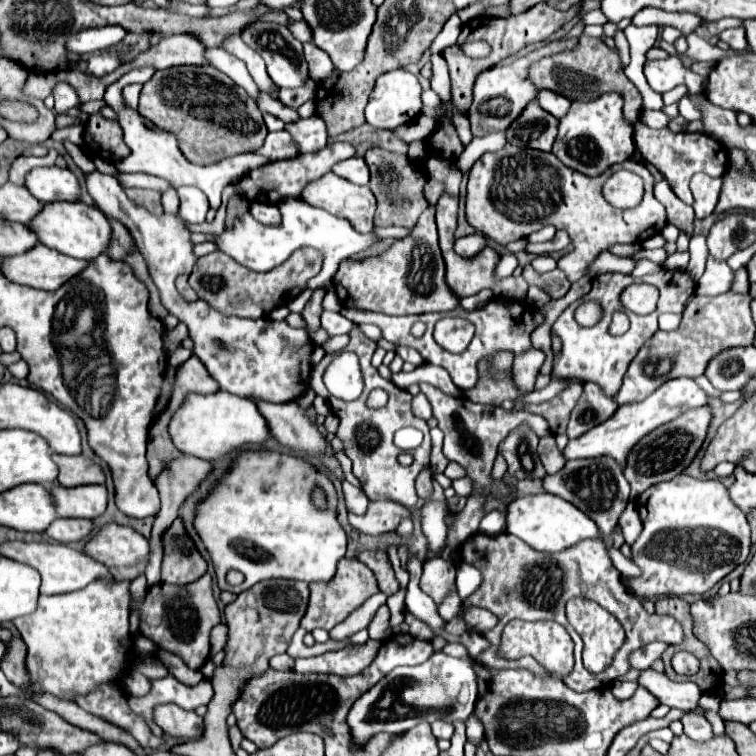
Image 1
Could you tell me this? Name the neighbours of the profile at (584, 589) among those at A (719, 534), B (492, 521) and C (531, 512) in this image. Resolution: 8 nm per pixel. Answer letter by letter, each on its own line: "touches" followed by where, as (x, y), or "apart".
A: touches (631, 592)
B: touches (494, 535)
C: touches (548, 552)

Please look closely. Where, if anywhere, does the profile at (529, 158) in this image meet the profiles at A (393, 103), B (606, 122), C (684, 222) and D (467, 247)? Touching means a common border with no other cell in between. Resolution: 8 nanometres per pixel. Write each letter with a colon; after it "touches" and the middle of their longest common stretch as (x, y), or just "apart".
A: apart
B: touches (584, 173)
C: touches (660, 202)
D: touches (482, 234)

